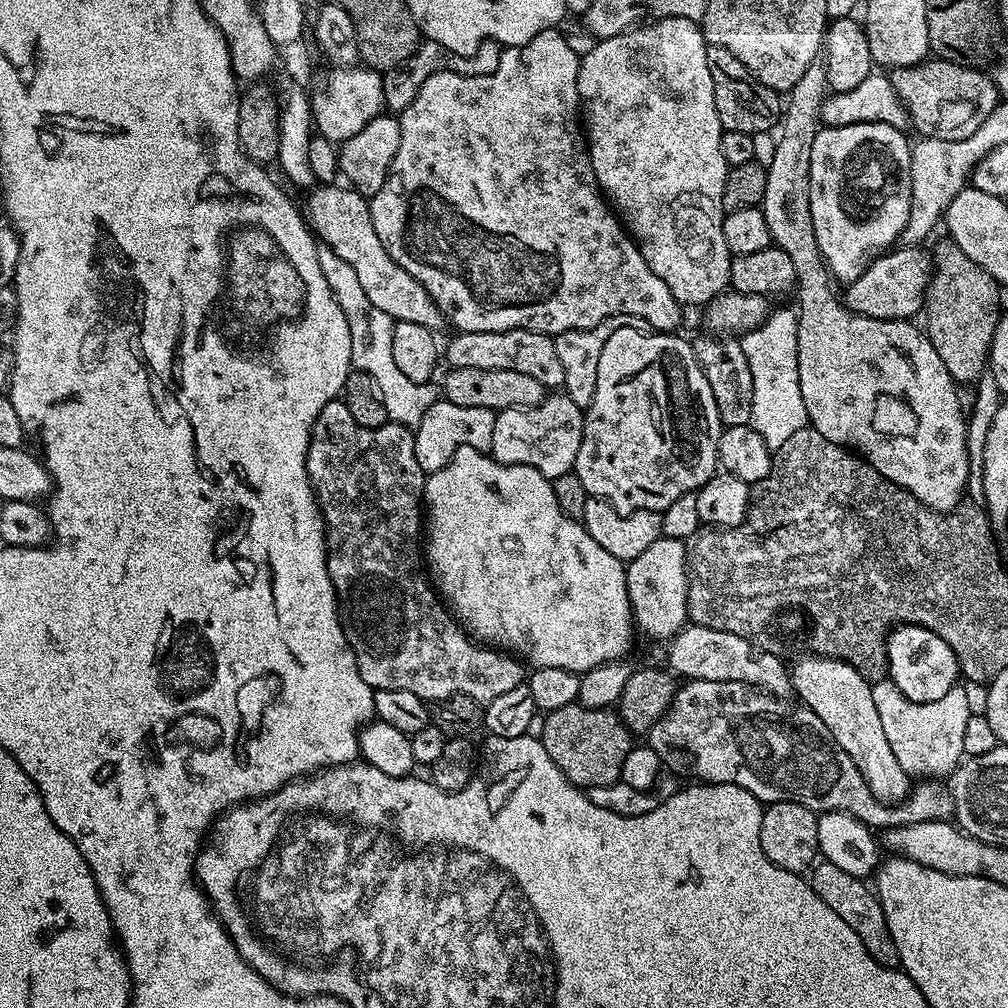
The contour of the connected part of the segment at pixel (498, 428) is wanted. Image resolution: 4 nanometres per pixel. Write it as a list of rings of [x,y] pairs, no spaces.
[[[548,394],[533,408],[508,408],[496,413],[490,455],[499,464],[534,466],[546,477],[571,473],[576,467],[578,446],[582,446],[585,409],[574,406],[563,394]]]

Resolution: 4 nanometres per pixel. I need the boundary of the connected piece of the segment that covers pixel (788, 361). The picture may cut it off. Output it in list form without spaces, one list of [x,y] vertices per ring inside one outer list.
[[[776,309],[763,324],[743,333],[741,344],[753,379],[753,409],[751,426],[765,439],[774,452],[782,444],[807,427],[808,415],[798,381],[797,311]]]

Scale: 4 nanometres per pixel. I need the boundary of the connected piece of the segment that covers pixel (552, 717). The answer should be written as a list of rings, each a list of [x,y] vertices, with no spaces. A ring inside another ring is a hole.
[[[579,702],[570,706],[562,706],[562,710],[554,710],[543,717],[544,725],[538,731],[542,746],[546,746],[546,754],[566,774],[571,784],[581,790],[594,786],[610,786],[619,781],[622,774],[622,762],[626,762],[626,754],[634,746],[633,733],[622,722],[619,711],[612,708],[587,708]]]

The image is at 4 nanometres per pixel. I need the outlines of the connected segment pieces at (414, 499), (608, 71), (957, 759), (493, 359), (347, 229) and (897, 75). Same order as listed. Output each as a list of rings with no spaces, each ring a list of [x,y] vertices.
[[[334,399],[326,406],[322,406],[322,414],[318,414],[312,427],[312,437],[308,443],[308,477],[312,483],[312,489],[316,491],[316,500],[320,504],[320,510],[324,513],[330,582],[334,586],[337,597],[342,601],[342,608],[346,613],[342,620],[344,633],[356,659],[358,674],[362,674],[362,682],[366,682],[373,690],[382,692],[410,690],[410,694],[418,694],[418,698],[422,698],[426,702],[435,702],[452,696],[456,692],[461,692],[462,695],[477,700],[481,706],[487,706],[494,698],[498,698],[498,694],[507,694],[508,691],[514,690],[514,686],[525,683],[525,665],[515,655],[481,646],[477,641],[471,639],[454,619],[451,611],[442,603],[441,597],[434,591],[429,577],[422,571],[422,497],[426,474],[422,470],[422,466],[418,466],[418,458],[414,458],[413,429],[393,422],[383,424],[380,428],[358,426],[358,422],[354,422],[354,414],[350,414],[343,399]]]
[[[662,18],[651,22],[641,23],[627,32],[618,34],[614,38],[596,40],[588,53],[580,56],[580,69],[578,70],[578,94],[582,109],[582,124],[586,129],[586,147],[588,157],[596,180],[600,183],[600,191],[604,194],[609,208],[624,225],[636,247],[640,249],[642,258],[646,258],[646,266],[666,282],[670,294],[681,306],[700,304],[706,306],[715,296],[721,295],[729,287],[730,266],[733,255],[726,246],[726,234],[722,234],[725,210],[722,194],[728,177],[728,163],[722,158],[722,142],[720,141],[720,119],[718,110],[714,106],[714,81],[710,78],[710,70],[706,67],[706,50],[708,43],[704,40],[703,27],[690,18]]]
[[[885,678],[872,684],[874,706],[878,706],[878,718],[882,718],[882,730],[898,758],[898,766],[912,778],[944,778],[955,772],[964,756],[962,737],[966,734],[966,722],[974,714],[963,686],[946,690],[938,702],[910,702]]]
[[[511,328],[505,332],[460,332],[448,344],[448,349],[443,349],[442,356],[448,359],[447,367],[453,368],[473,368],[474,370],[518,370],[521,374],[527,374],[529,378],[534,378],[542,382],[545,390],[556,390],[564,383],[562,374],[562,361],[558,358],[556,341],[549,333],[538,330],[522,330],[521,328]]]
[[[335,183],[325,184],[313,187],[307,193],[306,219],[313,233],[324,246],[338,254],[355,271],[370,302],[388,314],[392,321],[418,322],[418,326],[433,330],[445,327],[444,315],[440,313],[440,307],[430,298],[428,291],[413,276],[406,274],[406,270],[402,270],[402,266],[398,266],[398,262],[394,262],[394,258],[386,254],[386,246],[378,242],[378,234],[374,234],[369,197],[351,186],[336,187]]]
[[[925,58],[919,64],[891,69],[890,79],[908,112],[911,127],[916,127],[921,137],[961,140],[970,138],[997,106],[996,81],[986,73],[979,68],[963,68],[949,60]]]

